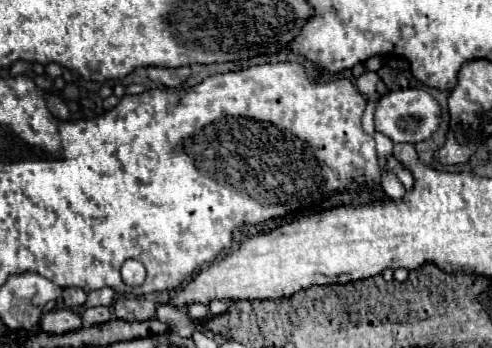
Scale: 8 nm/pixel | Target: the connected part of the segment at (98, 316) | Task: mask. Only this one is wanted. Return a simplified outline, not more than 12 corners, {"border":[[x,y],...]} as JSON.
{"border":[[107,306],[87,308],[83,322],[87,326],[111,320]]}

